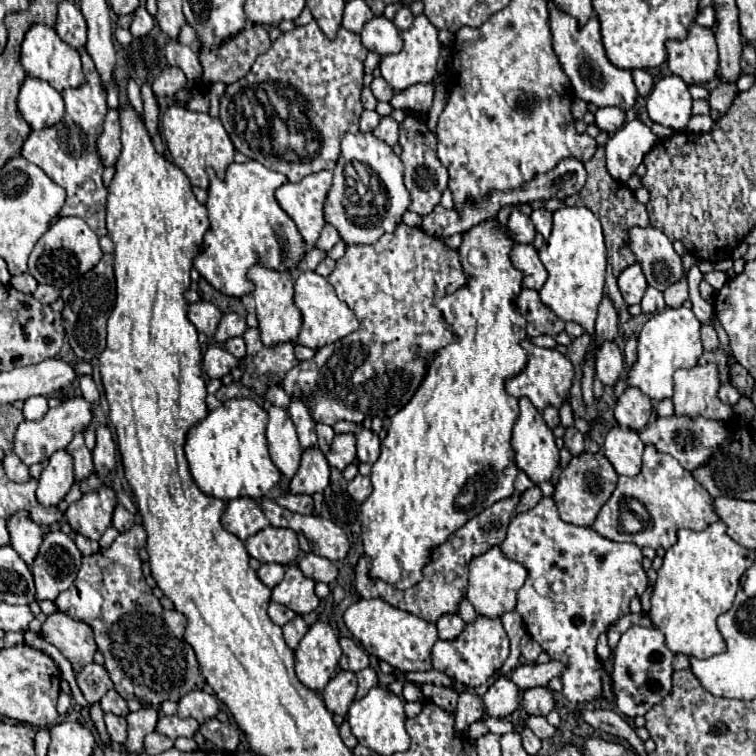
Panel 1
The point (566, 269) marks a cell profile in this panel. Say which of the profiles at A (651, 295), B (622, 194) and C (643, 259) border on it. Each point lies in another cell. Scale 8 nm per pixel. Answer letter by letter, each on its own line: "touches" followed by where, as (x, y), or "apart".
A: apart
B: touches (603, 239)
C: apart

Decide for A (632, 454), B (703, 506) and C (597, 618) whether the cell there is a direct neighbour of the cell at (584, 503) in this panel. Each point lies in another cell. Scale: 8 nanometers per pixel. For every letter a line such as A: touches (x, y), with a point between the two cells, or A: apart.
A: touches (610, 463)
B: touches (605, 502)
C: touches (565, 520)

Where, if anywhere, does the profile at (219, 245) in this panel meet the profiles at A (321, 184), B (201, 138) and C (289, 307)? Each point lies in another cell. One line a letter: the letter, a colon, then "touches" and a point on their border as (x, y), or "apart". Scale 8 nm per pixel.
A: touches (288, 214)
B: touches (216, 173)
C: touches (266, 268)

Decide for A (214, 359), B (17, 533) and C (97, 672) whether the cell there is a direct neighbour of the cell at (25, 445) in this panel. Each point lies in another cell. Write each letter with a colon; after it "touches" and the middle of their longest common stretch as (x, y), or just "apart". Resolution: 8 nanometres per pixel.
A: apart
B: apart
C: apart

